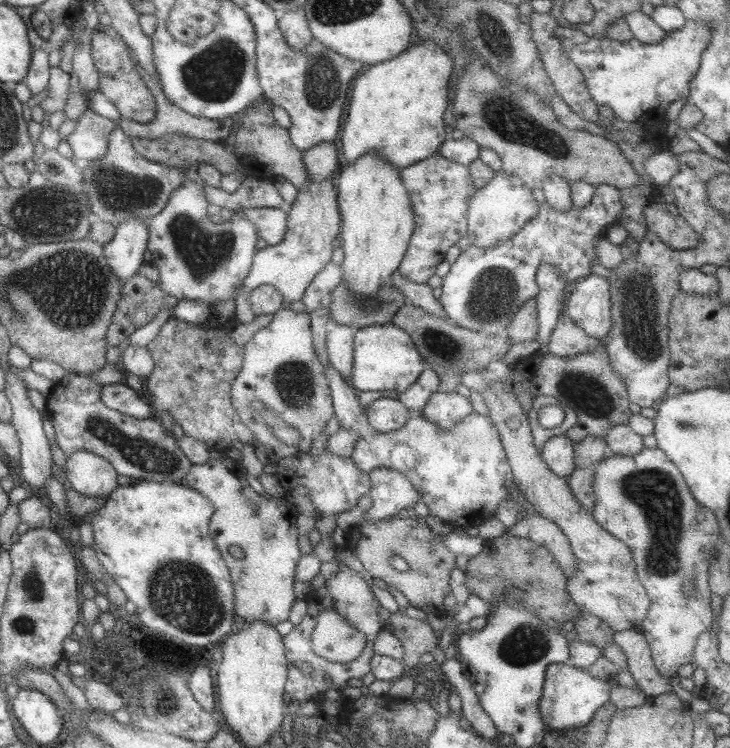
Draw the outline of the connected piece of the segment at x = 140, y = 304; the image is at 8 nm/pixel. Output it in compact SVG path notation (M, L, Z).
M139 274L124 283L117 308L105 332L105 348L127 339L135 329L145 326L161 311L161 307L165 306L165 294L157 286Z

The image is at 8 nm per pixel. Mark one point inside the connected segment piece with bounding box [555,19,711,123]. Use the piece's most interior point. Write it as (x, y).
(632, 79)

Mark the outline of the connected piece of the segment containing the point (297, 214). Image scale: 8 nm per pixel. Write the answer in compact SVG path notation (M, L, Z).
M335 176L323 180L311 192L298 192L293 205L285 207L288 218L283 240L279 244L267 245L255 251L249 273L235 296L236 322L247 324L254 319L255 314L247 306L247 295L257 286L272 287L286 303L300 301L311 280L328 264L334 250L331 242L339 238L341 226Z

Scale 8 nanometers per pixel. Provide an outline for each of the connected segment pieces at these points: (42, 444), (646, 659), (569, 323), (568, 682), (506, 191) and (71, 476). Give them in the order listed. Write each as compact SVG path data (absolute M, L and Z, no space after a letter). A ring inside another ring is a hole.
M10 368L4 370L5 374L5 385L3 385L3 391L6 394L9 404L11 406L11 419L10 424L13 426L13 429L16 430L19 442L20 442L20 472L23 476L25 482L28 484L27 488L37 488L37 490L45 490L45 481L49 480L54 473L54 464L51 460L51 452L49 451L49 443L42 429L42 420L39 416L39 412L31 405L29 398L27 397L27 385L23 383L23 379L17 377Z
M639 630L615 631L613 645L621 648L628 671L643 695L655 697L669 692L670 682L655 669L645 636Z
M562 312L553 327L550 340L544 347L546 352L557 356L573 356L587 350L597 348L604 340L593 338L579 328L566 314Z
M549 663L545 670L541 699L539 699L539 714L545 727L551 730L577 729L585 726L602 705L608 705L609 697L610 687L607 681L592 678L585 670L570 666L568 663Z
M499 170L485 186L477 189L470 198L466 211L466 236L471 246L491 248L503 240L509 240L523 224L529 222L539 211L539 204L533 199L531 189L517 176Z
M87 451L67 455L63 471L70 488L89 497L109 496L122 481L109 462Z

